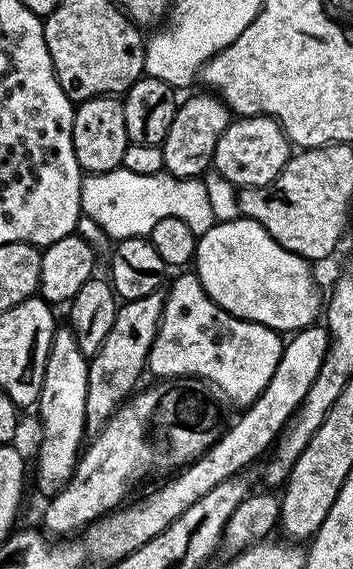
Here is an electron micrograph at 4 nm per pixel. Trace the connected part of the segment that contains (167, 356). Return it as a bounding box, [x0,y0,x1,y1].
[148,273,285,409]

